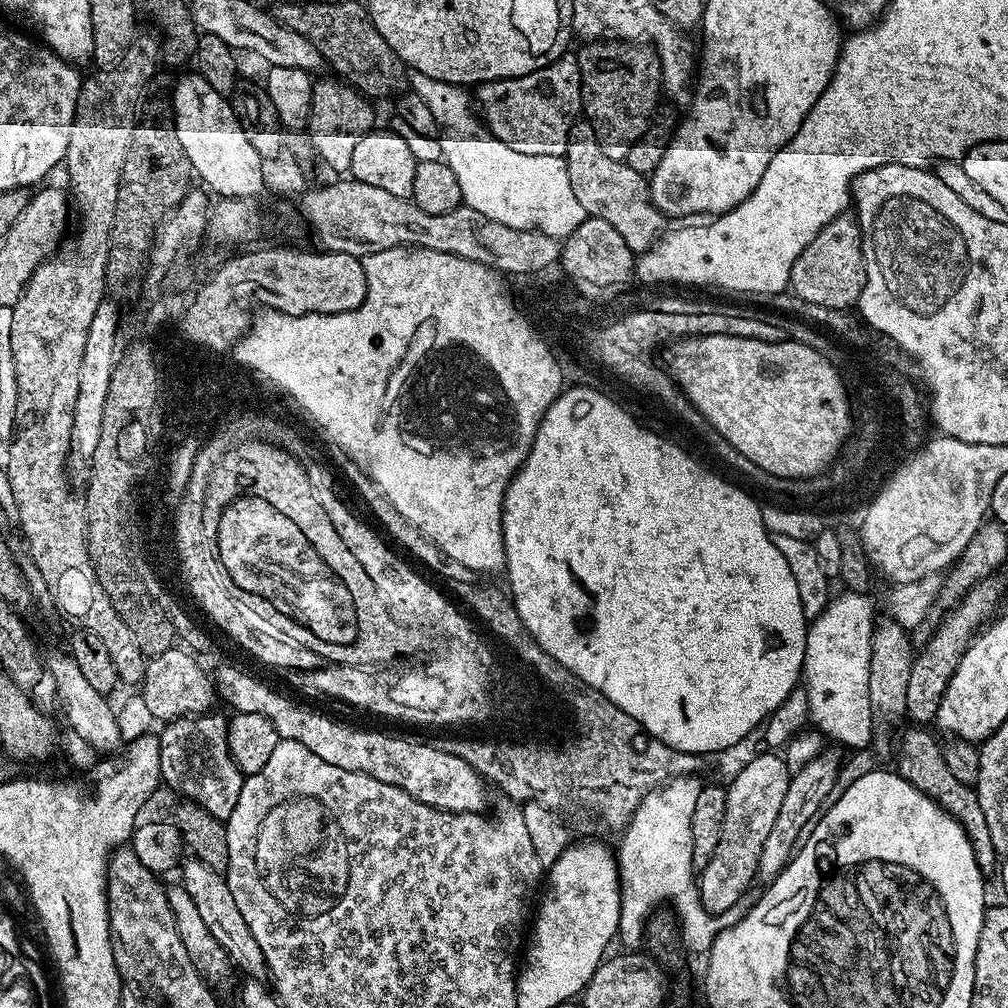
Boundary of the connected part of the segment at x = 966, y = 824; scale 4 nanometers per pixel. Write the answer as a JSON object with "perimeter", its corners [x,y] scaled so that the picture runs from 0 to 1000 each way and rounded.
{"perimeter":[[[901,720],[897,727],[892,727],[887,738],[888,765],[893,767],[903,780],[907,780],[915,788],[919,788],[931,801],[947,812],[956,821],[962,839],[966,843],[966,851],[973,863],[987,862],[990,857],[988,840],[982,831],[982,819],[978,819],[978,808],[974,808],[974,800],[968,791],[965,779],[950,776],[946,767],[938,761],[938,752],[934,735],[929,735],[917,720]]]}

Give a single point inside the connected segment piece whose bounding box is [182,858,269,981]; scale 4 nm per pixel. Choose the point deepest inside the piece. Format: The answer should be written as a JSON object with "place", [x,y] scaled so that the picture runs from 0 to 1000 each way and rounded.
{"place":[208,883]}

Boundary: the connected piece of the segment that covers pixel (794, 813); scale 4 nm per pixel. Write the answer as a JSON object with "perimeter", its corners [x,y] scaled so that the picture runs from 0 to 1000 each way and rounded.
{"perimeter":[[[821,749],[809,750],[804,756],[800,756],[800,760],[789,763],[783,769],[780,792],[776,792],[776,804],[772,804],[772,812],[768,814],[768,823],[764,823],[764,828],[760,830],[760,839],[756,839],[756,851],[752,855],[750,864],[751,870],[755,874],[757,872],[758,875],[769,873],[773,865],[785,855],[800,822],[811,813],[812,807],[818,801],[822,791],[826,789],[825,781],[829,778],[829,754]]]}

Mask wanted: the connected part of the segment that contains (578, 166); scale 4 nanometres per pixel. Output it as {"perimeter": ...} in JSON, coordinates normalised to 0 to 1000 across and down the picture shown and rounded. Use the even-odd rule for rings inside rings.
{"perimeter":[[[575,117],[568,122],[558,158],[562,173],[565,173],[565,186],[569,188],[569,196],[573,196],[573,204],[577,204],[583,214],[605,220],[629,252],[640,250],[644,242],[655,237],[661,218],[647,203],[643,179],[633,169],[625,169],[622,161],[601,157],[582,119]]]}

